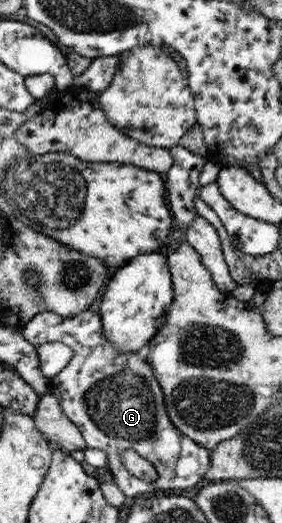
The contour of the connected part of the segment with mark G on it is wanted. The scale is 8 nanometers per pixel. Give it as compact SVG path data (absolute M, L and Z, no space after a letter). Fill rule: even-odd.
M91 310L74 317L64 317L53 311L43 311L27 322L20 333L33 346L41 346L44 342L62 342L72 348L69 364L53 378L49 378L48 392L61 405L65 416L81 431L89 448L99 449L108 454L108 468L112 480L129 499L151 493L153 490L191 489L201 484L211 466L211 451L187 435L184 435L172 422L165 408L162 385L154 373L153 367L139 358L138 353L120 351L105 335L102 327L102 315ZM133 450L144 458L150 472L156 477L148 482L146 477L139 478L131 474L123 466L122 452Z

